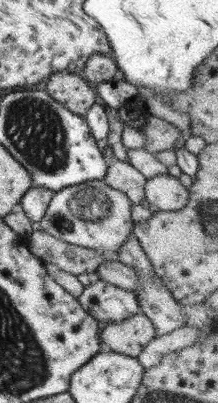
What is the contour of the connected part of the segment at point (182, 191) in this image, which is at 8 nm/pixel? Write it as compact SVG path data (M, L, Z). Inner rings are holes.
M161 174L146 180L144 199L156 210L179 211L188 205L190 193L170 174Z

